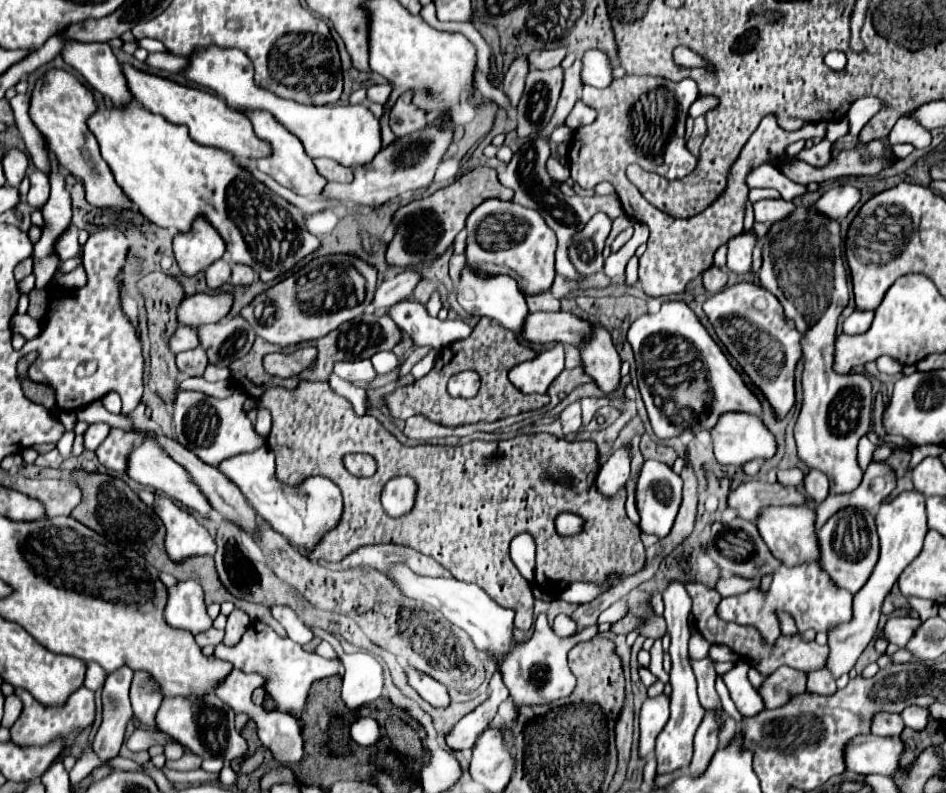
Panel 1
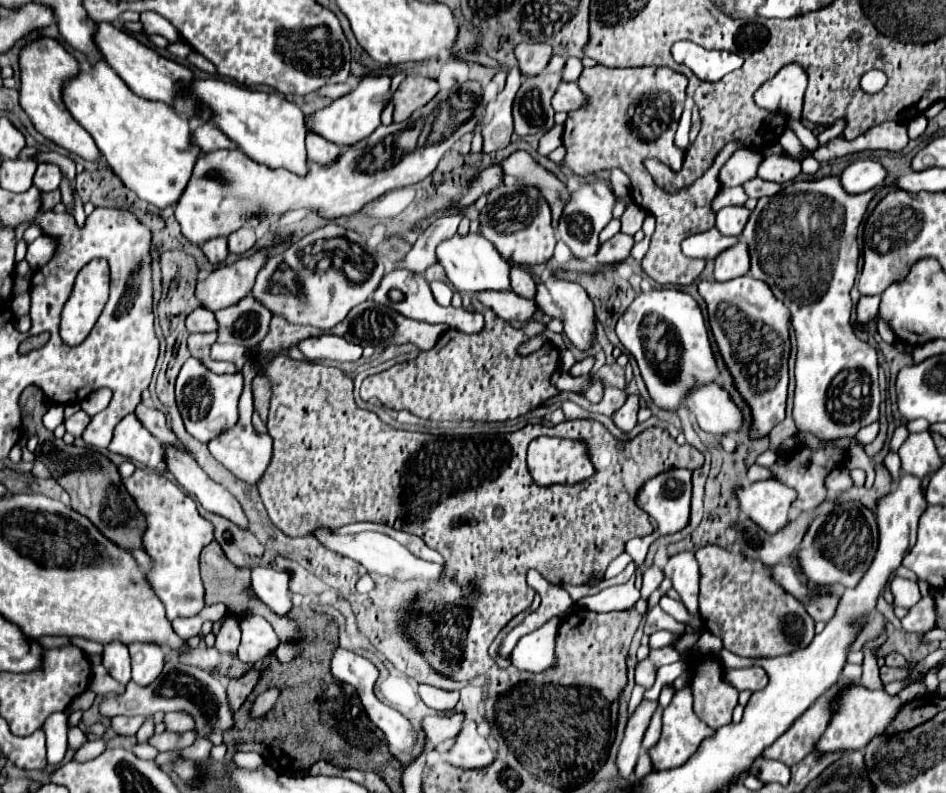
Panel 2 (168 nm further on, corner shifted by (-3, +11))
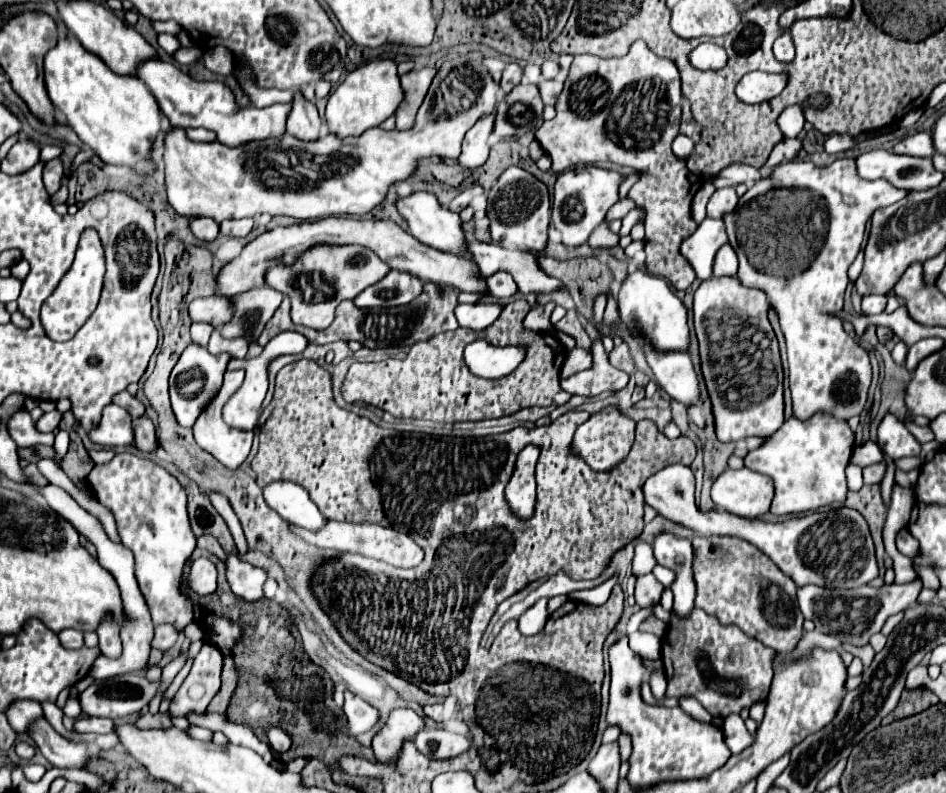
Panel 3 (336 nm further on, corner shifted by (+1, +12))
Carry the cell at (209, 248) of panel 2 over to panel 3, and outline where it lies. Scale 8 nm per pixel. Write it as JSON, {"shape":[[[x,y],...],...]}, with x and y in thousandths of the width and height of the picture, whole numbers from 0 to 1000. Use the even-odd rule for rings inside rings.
{"shape":[[[211,274],[211,276],[203,276],[201,279],[201,289],[205,294],[205,299],[209,304],[218,304],[224,306],[230,299],[230,281],[222,274]]]}

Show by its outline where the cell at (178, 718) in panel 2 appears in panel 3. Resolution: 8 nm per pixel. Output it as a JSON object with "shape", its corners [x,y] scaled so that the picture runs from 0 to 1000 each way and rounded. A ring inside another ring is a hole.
{"shape":[[[216,811],[214,821],[205,831],[201,851],[184,876],[178,902],[197,904],[199,899],[216,899],[233,869],[235,839],[235,821],[224,811]]]}

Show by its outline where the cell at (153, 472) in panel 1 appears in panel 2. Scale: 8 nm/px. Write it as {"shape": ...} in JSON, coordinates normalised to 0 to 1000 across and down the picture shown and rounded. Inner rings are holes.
{"shape":[[[135,522],[125,532],[114,567],[159,593],[167,593],[173,585],[171,560],[146,532],[146,527],[142,527],[142,522]]]}

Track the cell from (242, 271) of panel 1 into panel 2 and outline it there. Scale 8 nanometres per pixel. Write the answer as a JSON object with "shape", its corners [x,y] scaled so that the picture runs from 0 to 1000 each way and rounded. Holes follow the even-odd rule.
{"shape":[[[258,285],[241,298],[241,315],[243,318],[260,318],[268,310],[268,305],[271,305],[268,290],[264,285]]]}

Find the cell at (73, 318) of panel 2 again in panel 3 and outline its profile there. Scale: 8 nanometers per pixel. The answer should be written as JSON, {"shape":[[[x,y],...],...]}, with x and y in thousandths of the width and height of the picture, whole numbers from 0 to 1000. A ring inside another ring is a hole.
{"shape":[[[91,289],[85,299],[80,327],[74,342],[66,349],[59,367],[44,385],[44,395],[42,395],[44,410],[55,430],[72,430],[95,402],[106,377],[108,352],[110,352],[110,314],[104,301],[104,294],[99,289]]]}

